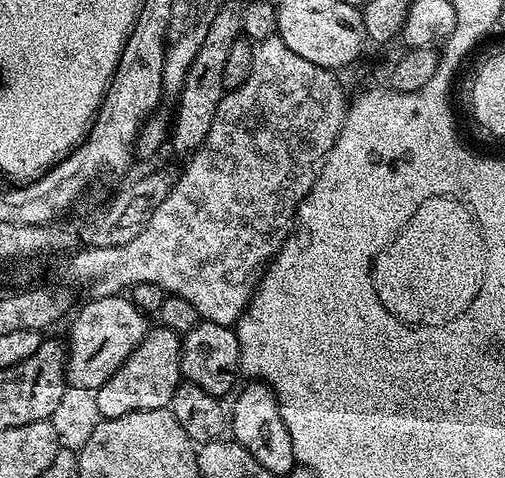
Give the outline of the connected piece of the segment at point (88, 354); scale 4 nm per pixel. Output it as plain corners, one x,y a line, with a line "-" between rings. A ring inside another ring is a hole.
96,295
79,313
74,313
75,321
71,324
71,337
65,340
67,350
67,383
73,388
84,388
94,392
100,388
113,373
129,358
133,350
147,337
149,331
148,317
126,295

